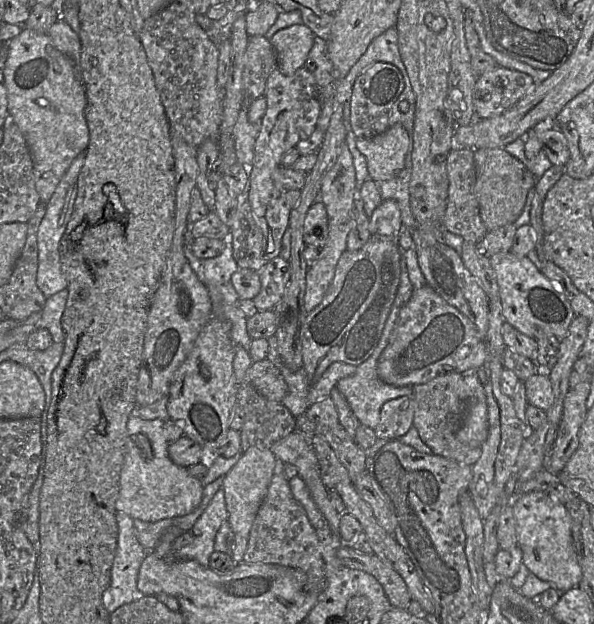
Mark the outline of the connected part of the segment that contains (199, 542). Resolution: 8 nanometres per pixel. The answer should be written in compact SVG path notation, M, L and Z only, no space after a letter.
M221 487L193 525L191 529L193 542L178 551L173 551L173 560L194 560L204 567L209 567L216 534L227 518L225 493Z

